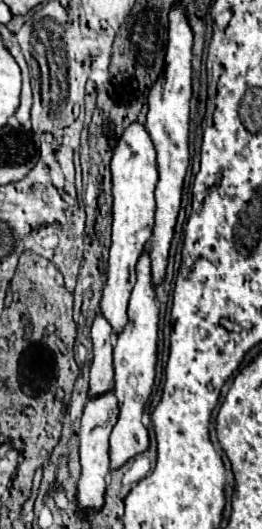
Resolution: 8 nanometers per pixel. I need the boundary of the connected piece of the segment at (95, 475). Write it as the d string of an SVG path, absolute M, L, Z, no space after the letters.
M106 391L102 395L90 397L84 415L82 415L82 425L78 431L80 437L80 463L82 463L82 475L78 481L78 505L82 509L100 509L104 505L104 491L106 491L106 475L110 471L110 455L108 455L108 437L112 427L118 421L118 401L114 391Z

